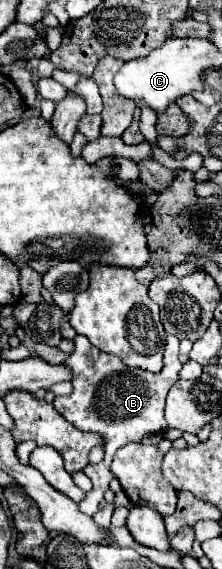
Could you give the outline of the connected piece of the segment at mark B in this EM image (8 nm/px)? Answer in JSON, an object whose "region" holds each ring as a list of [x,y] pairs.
{"region":[[[76,335],[74,343],[76,343],[76,349],[70,353],[68,361],[64,363],[74,373],[74,379],[72,379],[74,393],[68,397],[56,397],[54,407],[74,427],[84,429],[84,431],[96,431],[106,437],[106,453],[104,453],[106,459],[98,465],[84,467],[84,473],[92,479],[94,487],[90,493],[86,493],[86,497],[82,499],[82,503],[78,503],[78,507],[84,515],[92,517],[98,511],[98,503],[102,501],[104,491],[114,479],[114,473],[110,471],[114,453],[126,443],[142,441],[142,437],[148,433],[160,433],[168,429],[168,423],[164,419],[164,401],[170,387],[178,381],[178,373],[182,365],[178,361],[178,339],[174,335],[166,338],[164,369],[160,373],[146,373],[140,369],[132,369],[124,365],[116,355],[96,349],[82,335]]]}

